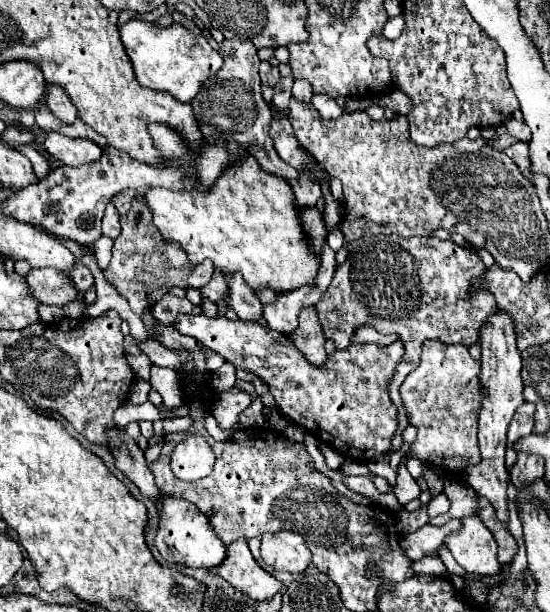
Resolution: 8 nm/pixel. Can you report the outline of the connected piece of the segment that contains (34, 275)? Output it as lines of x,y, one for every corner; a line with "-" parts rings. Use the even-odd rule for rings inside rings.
30,269
26,275
26,283
30,287
30,293
36,301
42,301
46,305
66,305
70,303
78,291
70,283
70,279
58,271
58,269

